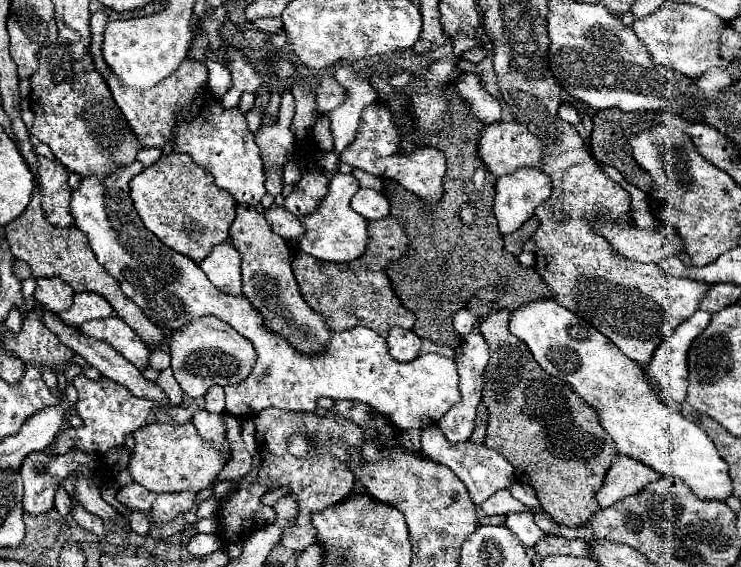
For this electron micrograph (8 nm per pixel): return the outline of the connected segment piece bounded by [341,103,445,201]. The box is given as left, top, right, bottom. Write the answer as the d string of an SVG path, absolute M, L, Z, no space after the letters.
M379 103L365 107L361 115L359 135L341 153L341 161L357 169L363 169L371 175L399 181L407 191L413 191L423 201L437 201L437 197L441 197L441 185L443 185L443 173L445 173L445 159L441 157L441 151L433 147L415 147L411 153L401 153L399 129L393 123L393 115L389 113L387 107Z

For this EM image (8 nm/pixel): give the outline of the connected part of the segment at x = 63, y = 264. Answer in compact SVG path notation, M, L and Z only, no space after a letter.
M37 187L33 191L33 197L31 197L31 203L27 205L25 213L17 219L13 219L11 223L5 225L5 239L9 241L9 247L11 247L11 253L25 261L35 279L39 277L61 277L67 285L71 285L77 293L79 291L95 291L99 295L103 295L113 311L129 325L135 329L135 333L143 339L143 343L147 345L161 345L165 341L165 335L159 327L155 327L147 317L145 313L121 291L119 283L97 263L95 259L95 253L91 251L89 243L87 243L87 237L77 229L77 227L69 227L69 229L61 229L61 227L53 227L49 225L45 213L41 211L41 189Z

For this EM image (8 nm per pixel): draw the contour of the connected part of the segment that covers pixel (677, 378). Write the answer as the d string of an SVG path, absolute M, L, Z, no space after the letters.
M701 309L695 311L671 339L661 343L661 347L653 353L651 363L645 367L647 375L659 383L661 393L677 403L683 403L687 397L687 349L709 325L709 319L709 313Z

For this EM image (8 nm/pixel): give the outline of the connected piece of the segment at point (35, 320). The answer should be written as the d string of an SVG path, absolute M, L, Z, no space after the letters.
M31 313L23 319L19 333L5 331L3 343L5 349L13 351L31 365L53 367L57 365L57 361L69 361L69 357L73 357L73 351L61 345L61 341L57 341L57 335L41 325L37 313Z

